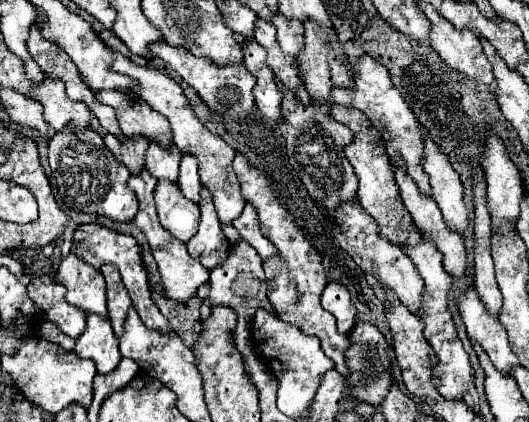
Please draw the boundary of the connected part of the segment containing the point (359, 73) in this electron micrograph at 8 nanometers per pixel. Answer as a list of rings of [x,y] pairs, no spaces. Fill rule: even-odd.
[[[360,56],[356,66],[354,66],[354,88],[334,88],[330,92],[332,102],[334,104],[344,104],[344,106],[354,106],[358,110],[362,110],[372,126],[376,130],[380,130],[384,142],[386,142],[386,150],[390,156],[404,156],[404,160],[408,162],[408,174],[412,176],[412,180],[418,184],[418,188],[424,194],[432,194],[432,188],[428,184],[428,176],[424,174],[420,160],[422,160],[422,132],[418,126],[416,116],[412,114],[410,106],[406,104],[406,100],[402,98],[402,94],[394,88],[390,74],[384,66],[380,66],[380,62],[376,62],[370,56]]]

